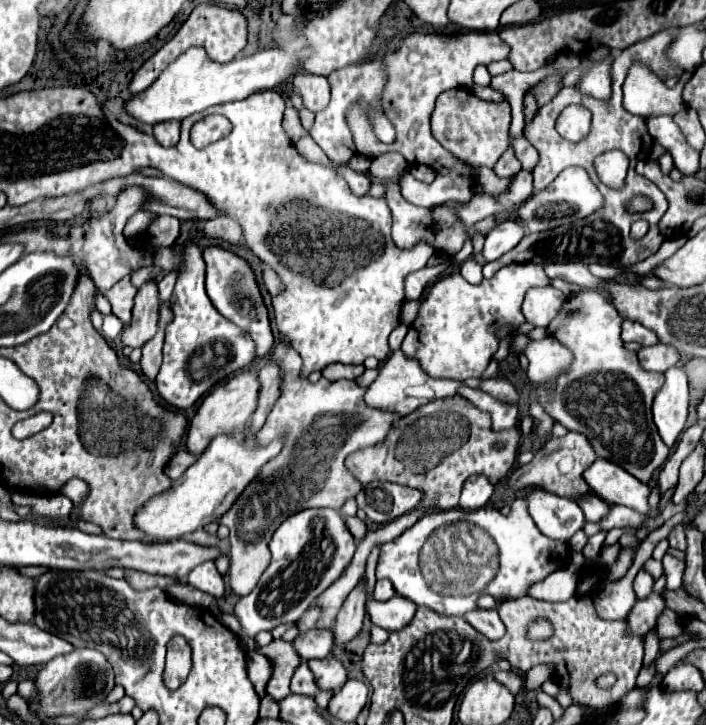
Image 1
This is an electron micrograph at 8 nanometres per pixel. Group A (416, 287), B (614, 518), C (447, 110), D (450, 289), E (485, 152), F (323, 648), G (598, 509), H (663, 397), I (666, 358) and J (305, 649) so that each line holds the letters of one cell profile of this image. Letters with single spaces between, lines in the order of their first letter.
A
B
C E
D
F J
G
H
I

